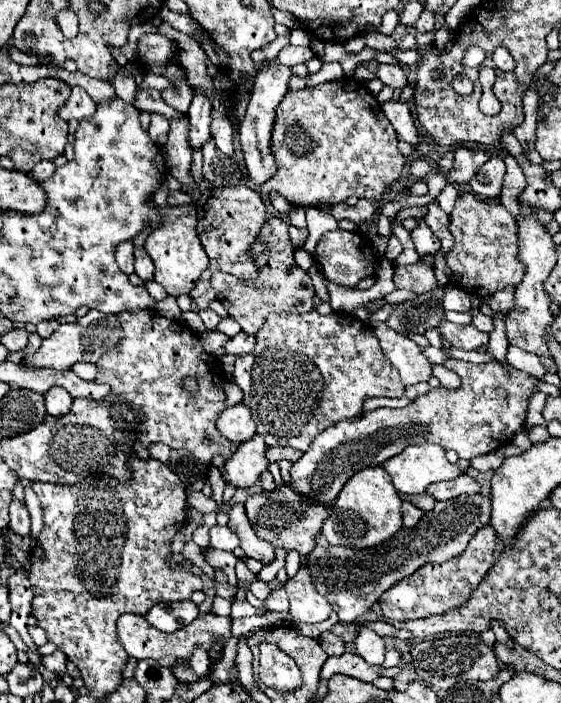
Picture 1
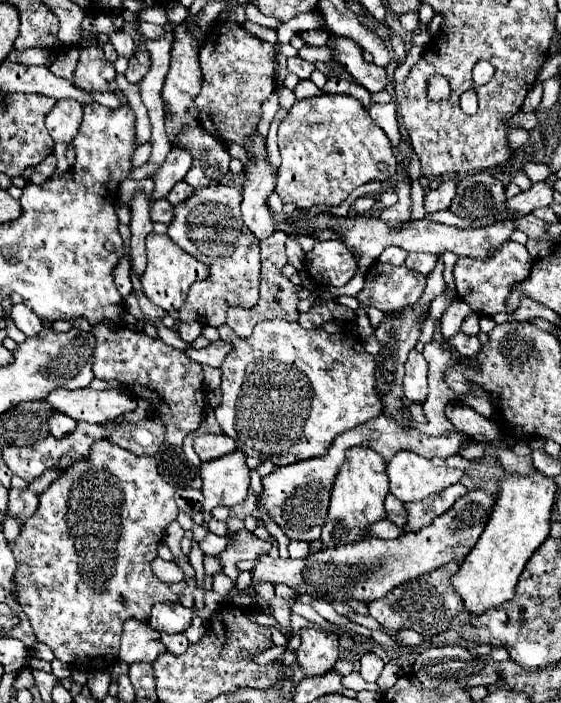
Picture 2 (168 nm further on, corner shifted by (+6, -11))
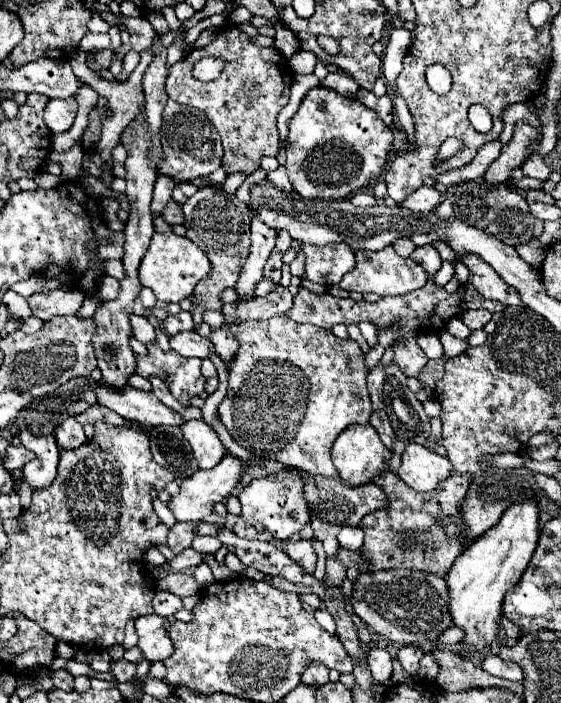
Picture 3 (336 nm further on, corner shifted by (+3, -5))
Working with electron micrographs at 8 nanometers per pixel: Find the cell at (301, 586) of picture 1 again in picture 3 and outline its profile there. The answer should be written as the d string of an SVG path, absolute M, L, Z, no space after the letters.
M310 665L304 673L302 673L302 683L304 685L312 685L312 687L320 687L324 683L328 683L328 667L326 665Z

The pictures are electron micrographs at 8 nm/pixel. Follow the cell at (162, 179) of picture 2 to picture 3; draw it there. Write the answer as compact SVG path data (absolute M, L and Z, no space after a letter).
M158 177L156 185L154 185L154 199L152 199L152 215L162 215L166 203L170 201L172 189L174 189L174 181L170 177Z

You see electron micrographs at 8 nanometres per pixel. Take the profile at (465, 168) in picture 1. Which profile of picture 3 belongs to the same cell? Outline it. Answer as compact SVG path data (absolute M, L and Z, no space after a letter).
M420 187L416 193L412 193L410 197L406 197L402 203L398 203L398 207L410 209L410 211L418 211L418 213L430 213L440 205L440 193L434 187Z

